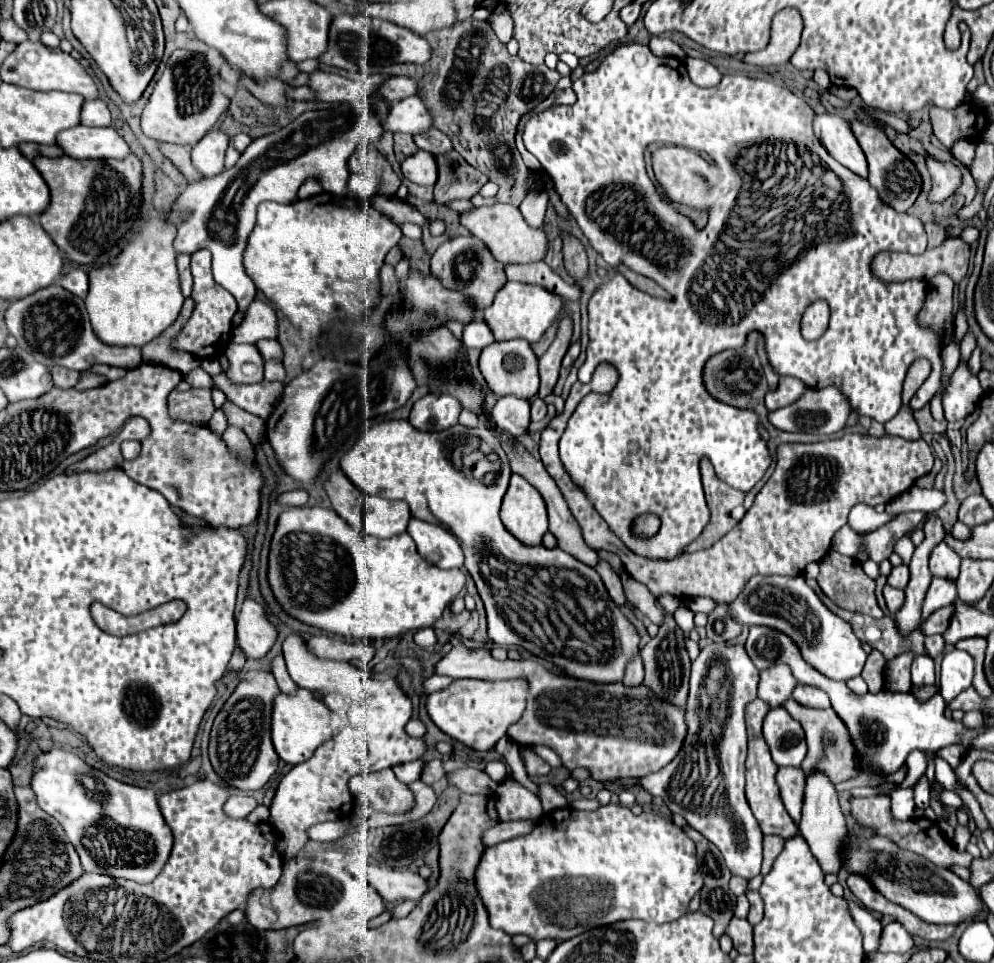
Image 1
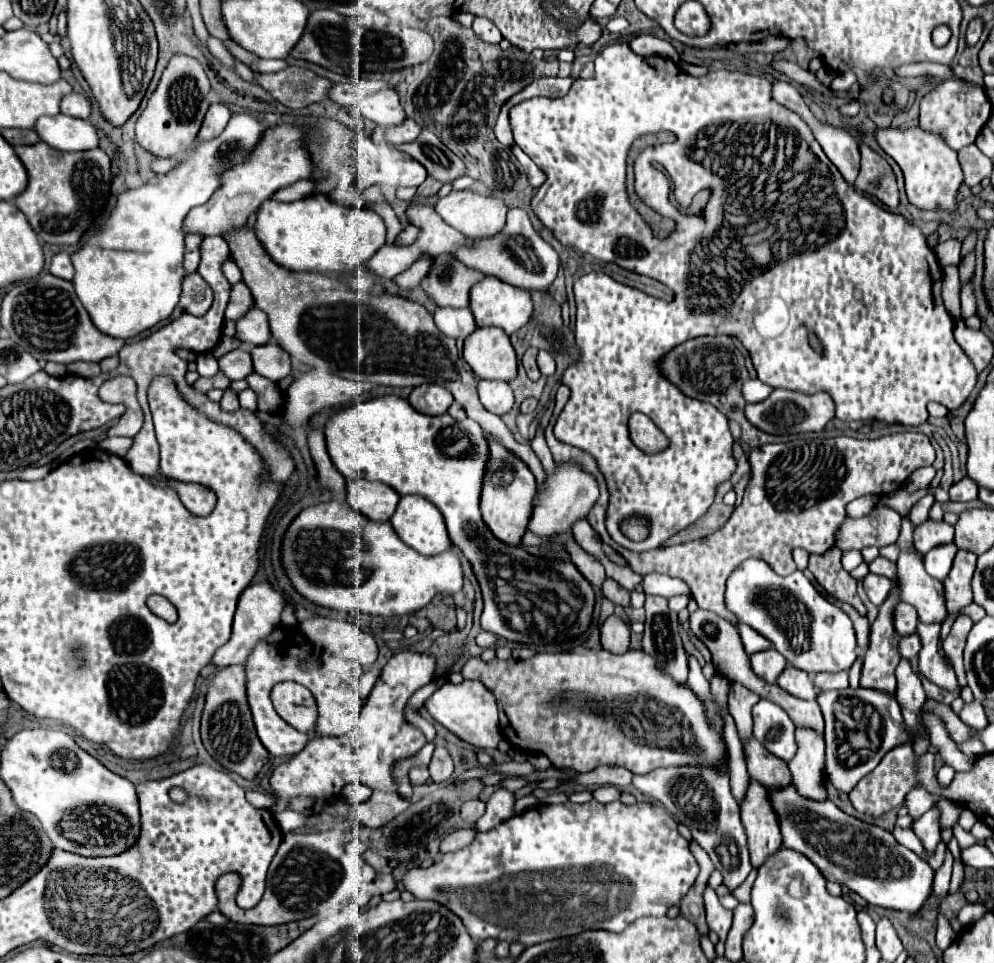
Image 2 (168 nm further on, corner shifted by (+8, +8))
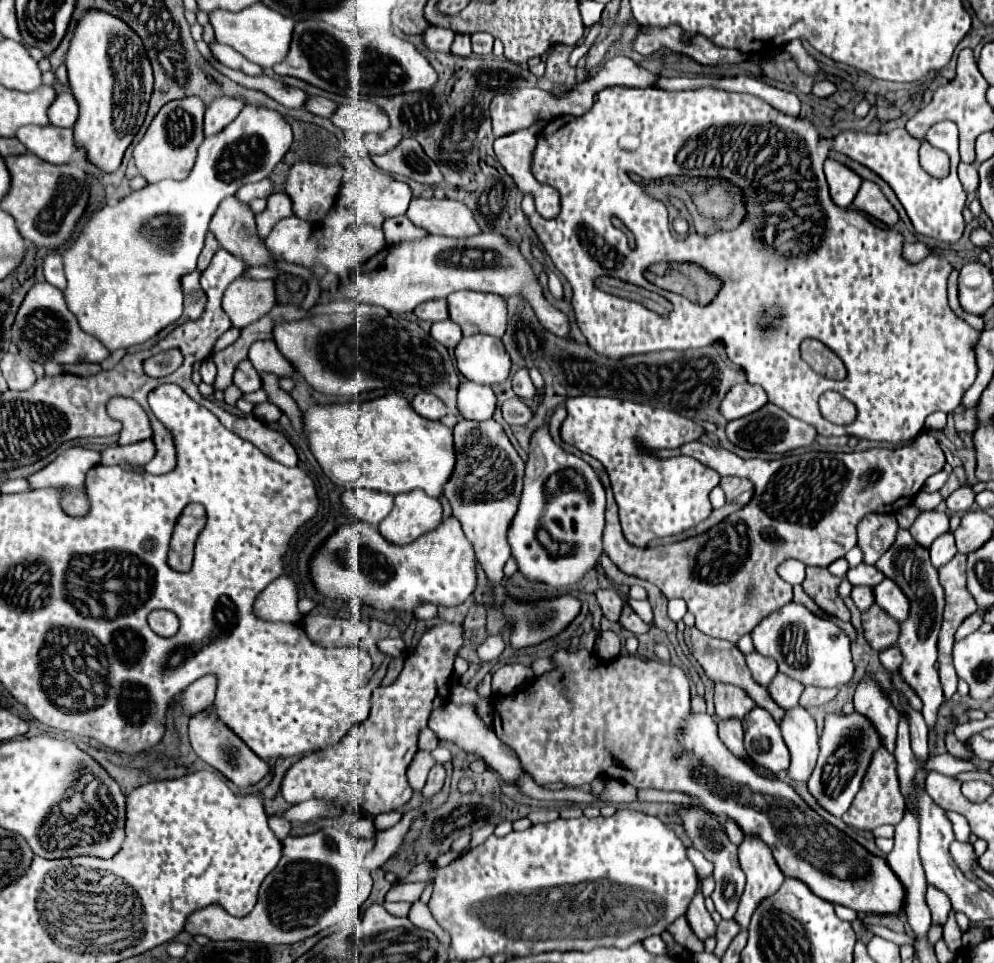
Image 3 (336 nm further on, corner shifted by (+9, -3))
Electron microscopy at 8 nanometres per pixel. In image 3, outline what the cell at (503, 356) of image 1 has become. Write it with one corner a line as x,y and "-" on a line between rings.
481,333
461,339
455,347
455,361
465,379
481,385
505,381
511,369
511,359
501,339

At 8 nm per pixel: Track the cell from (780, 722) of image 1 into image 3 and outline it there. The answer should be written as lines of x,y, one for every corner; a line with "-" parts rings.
755,707
749,711
743,719
743,729
743,745
755,765
771,773
789,769
789,749
781,737
781,729
765,709

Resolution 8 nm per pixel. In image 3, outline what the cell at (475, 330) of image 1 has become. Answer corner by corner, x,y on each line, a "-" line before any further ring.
447,319
447,321
439,321
439,323
433,323
433,327
431,327
431,337
435,339
435,341
439,341
441,345
445,345
449,351
451,349
455,349
455,345
461,341
461,329
451,321
451,319

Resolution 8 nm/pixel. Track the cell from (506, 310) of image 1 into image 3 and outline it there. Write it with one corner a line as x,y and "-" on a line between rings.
455,291
447,297
447,303
449,319
461,327
463,335
487,333
501,337
507,329
507,305
495,293

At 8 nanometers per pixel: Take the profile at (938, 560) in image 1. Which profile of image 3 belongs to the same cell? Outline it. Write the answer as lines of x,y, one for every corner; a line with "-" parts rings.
935,509
933,511
921,511
909,531
919,545
929,547
939,535
949,531
949,517
941,511
935,511

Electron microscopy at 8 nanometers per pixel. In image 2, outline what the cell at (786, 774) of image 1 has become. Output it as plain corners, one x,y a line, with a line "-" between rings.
754,738
746,744
746,764
748,774
764,784
768,790
786,788
786,784
792,784
788,764
766,752
766,748
762,748
762,744
758,744
758,740

